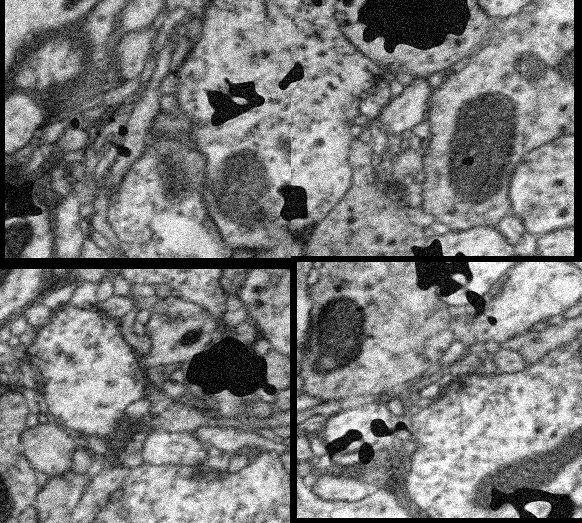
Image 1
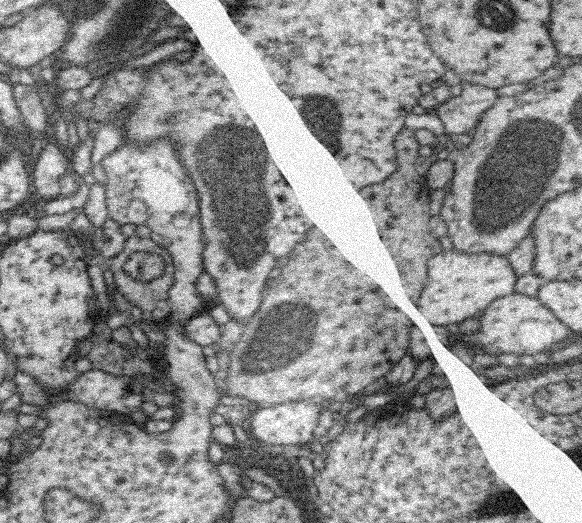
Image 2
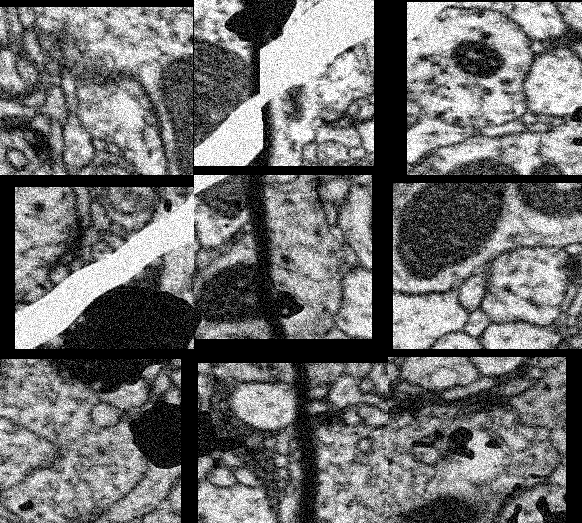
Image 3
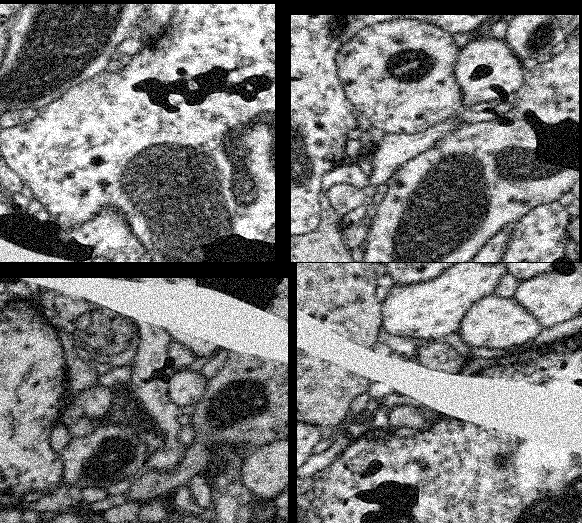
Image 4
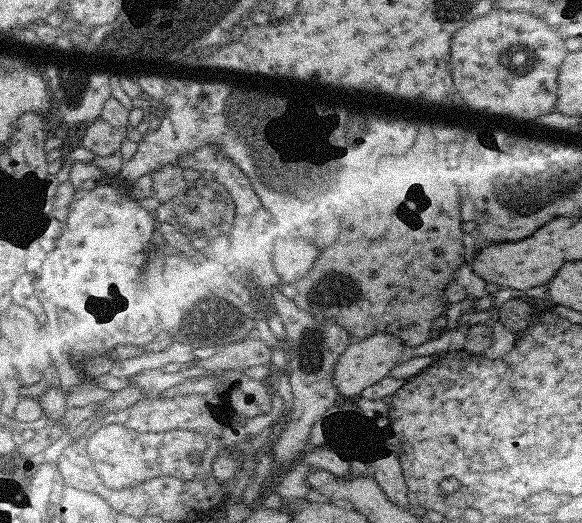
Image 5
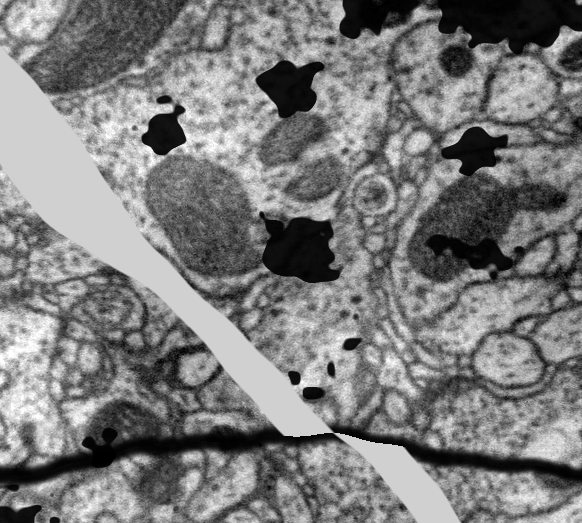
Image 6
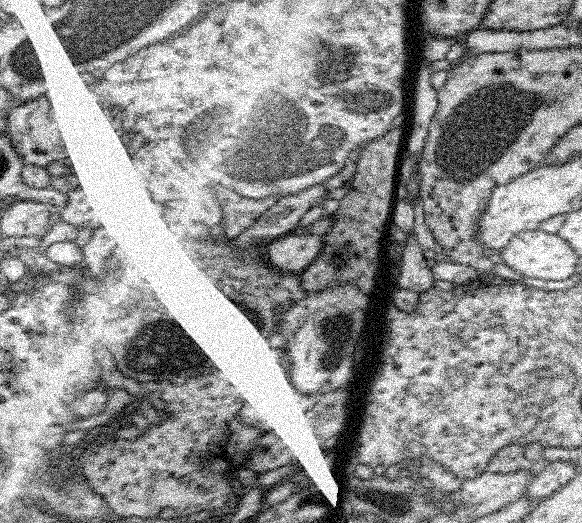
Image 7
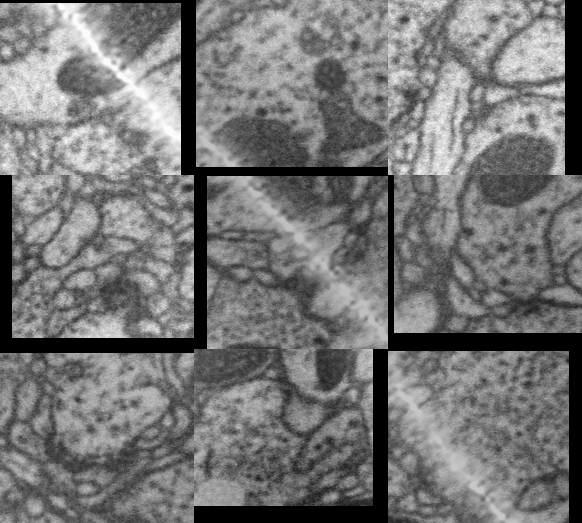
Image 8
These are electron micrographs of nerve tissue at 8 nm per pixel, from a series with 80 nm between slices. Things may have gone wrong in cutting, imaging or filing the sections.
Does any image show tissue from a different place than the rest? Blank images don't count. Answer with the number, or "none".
none

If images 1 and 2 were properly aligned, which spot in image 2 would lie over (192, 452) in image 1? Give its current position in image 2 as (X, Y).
(122, 401)

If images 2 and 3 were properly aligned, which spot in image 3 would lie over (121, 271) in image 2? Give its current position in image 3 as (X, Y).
(106, 195)

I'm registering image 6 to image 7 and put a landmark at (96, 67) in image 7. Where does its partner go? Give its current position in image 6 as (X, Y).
(74, 98)

